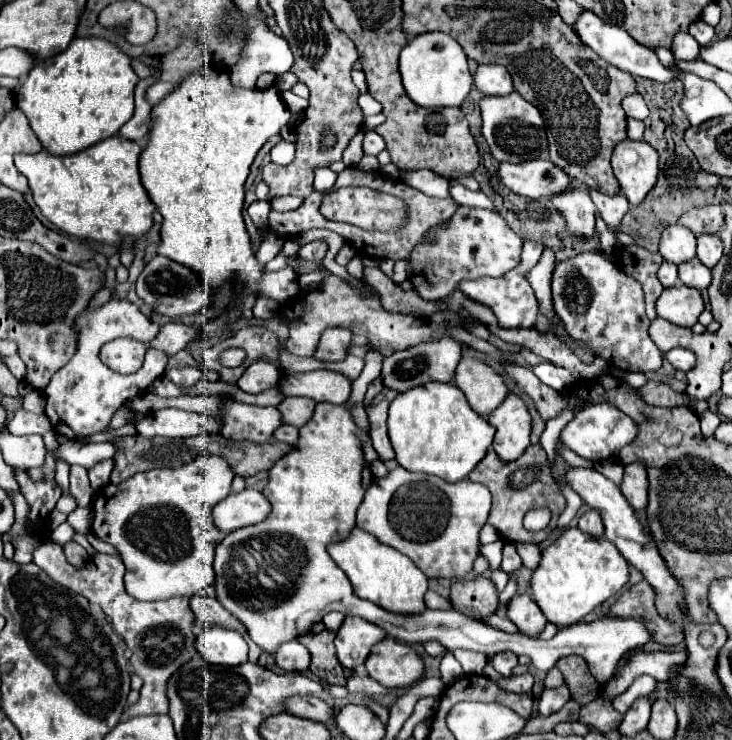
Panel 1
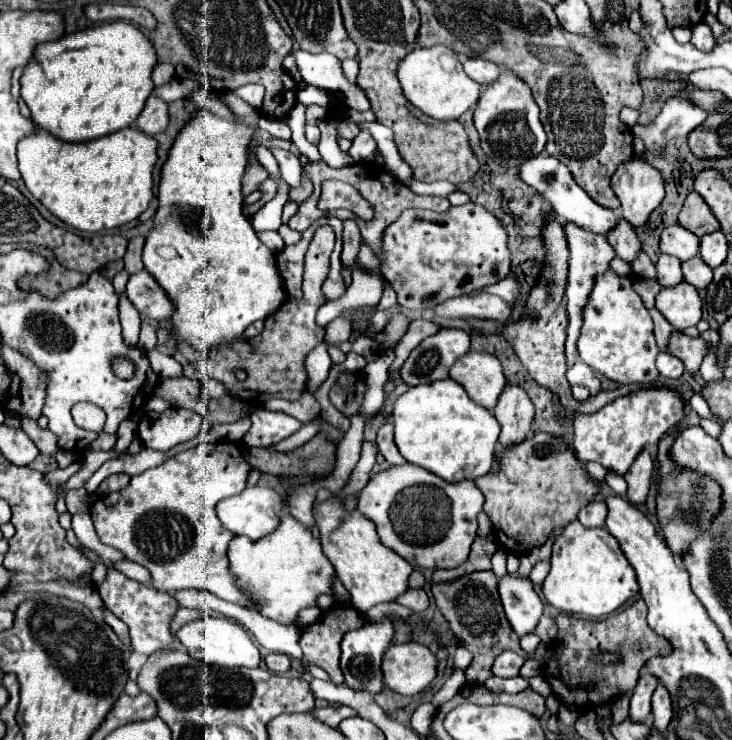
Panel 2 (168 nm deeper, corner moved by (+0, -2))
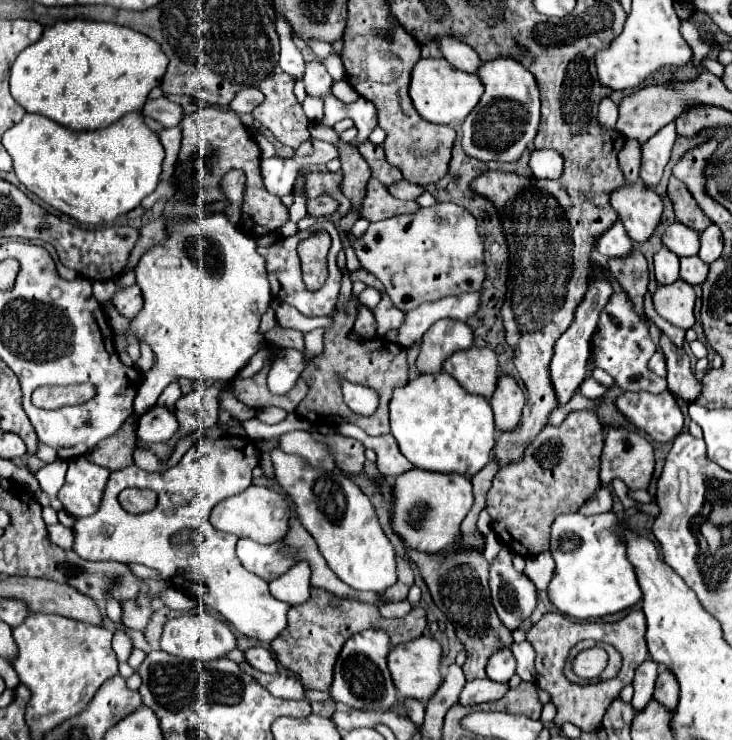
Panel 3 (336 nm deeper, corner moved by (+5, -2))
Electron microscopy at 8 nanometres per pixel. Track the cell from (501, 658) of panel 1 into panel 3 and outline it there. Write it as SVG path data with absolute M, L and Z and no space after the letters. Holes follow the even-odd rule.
M511 649L497 651L495 655L489 657L487 663L487 677L497 681L497 683L507 683L515 675L515 657Z

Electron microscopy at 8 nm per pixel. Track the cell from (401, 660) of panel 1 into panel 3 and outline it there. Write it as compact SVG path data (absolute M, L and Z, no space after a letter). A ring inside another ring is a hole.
M419 637L407 643L401 643L397 647L391 649L389 653L389 671L391 677L395 679L395 687L399 691L401 697L411 697L411 699L431 699L435 695L435 691L439 689L439 685L443 683L443 675L441 675L441 655L443 649L441 645L433 639L433 637Z

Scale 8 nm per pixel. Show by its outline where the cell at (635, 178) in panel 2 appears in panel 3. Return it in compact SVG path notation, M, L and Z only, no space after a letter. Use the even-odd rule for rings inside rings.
M639 181L631 187L623 185L619 191L613 191L611 207L617 211L619 221L635 243L643 243L653 235L663 213L661 197Z

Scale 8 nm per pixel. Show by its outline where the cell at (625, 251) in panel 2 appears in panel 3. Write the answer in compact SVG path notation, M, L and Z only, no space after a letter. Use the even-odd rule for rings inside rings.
M635 249L635 255L631 255L631 259L613 259L607 265L609 265L611 275L619 281L623 291L633 301L637 315L643 317L645 315L643 297L645 297L647 285L649 285L649 269L647 269L647 261L645 261L643 253L639 249Z

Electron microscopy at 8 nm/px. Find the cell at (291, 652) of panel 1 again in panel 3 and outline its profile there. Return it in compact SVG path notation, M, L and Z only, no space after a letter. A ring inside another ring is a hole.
M251 647L251 649L247 649L245 651L245 659L257 671L263 671L263 673L275 673L277 671L277 663L275 663L271 651L267 651L263 647Z

